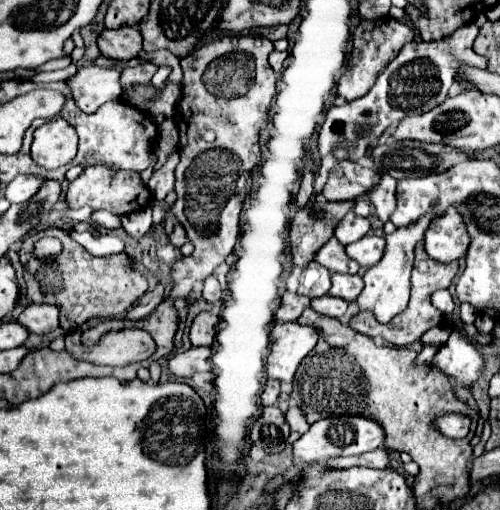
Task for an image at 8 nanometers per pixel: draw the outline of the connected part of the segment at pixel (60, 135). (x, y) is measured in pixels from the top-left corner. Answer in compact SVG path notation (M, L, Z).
M63 118L54 119L34 132L32 158L42 168L54 170L74 160L78 149L75 129Z

